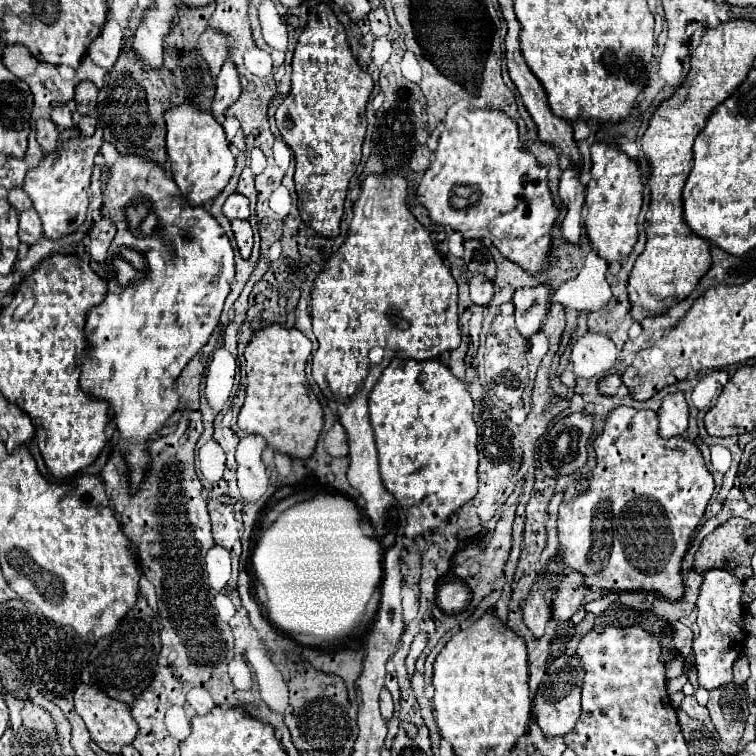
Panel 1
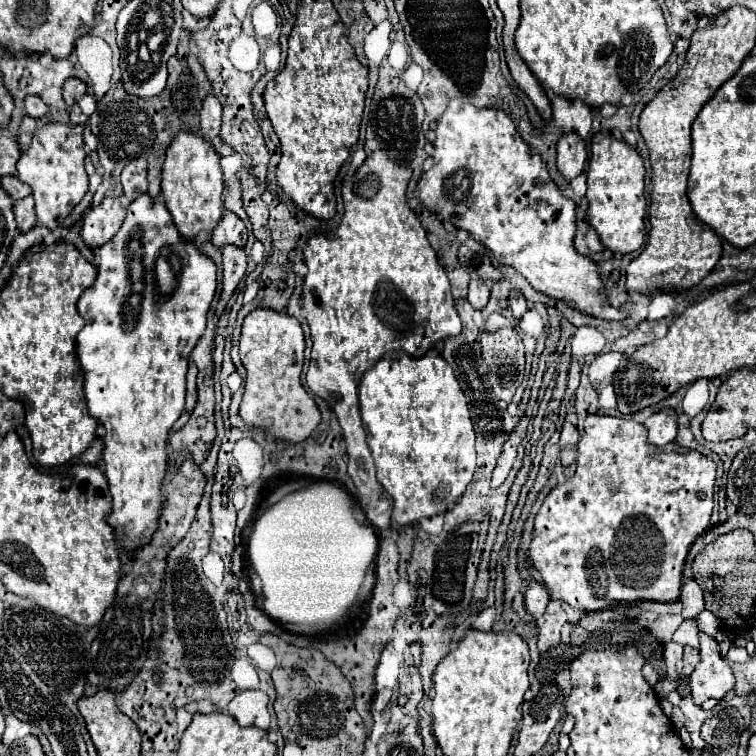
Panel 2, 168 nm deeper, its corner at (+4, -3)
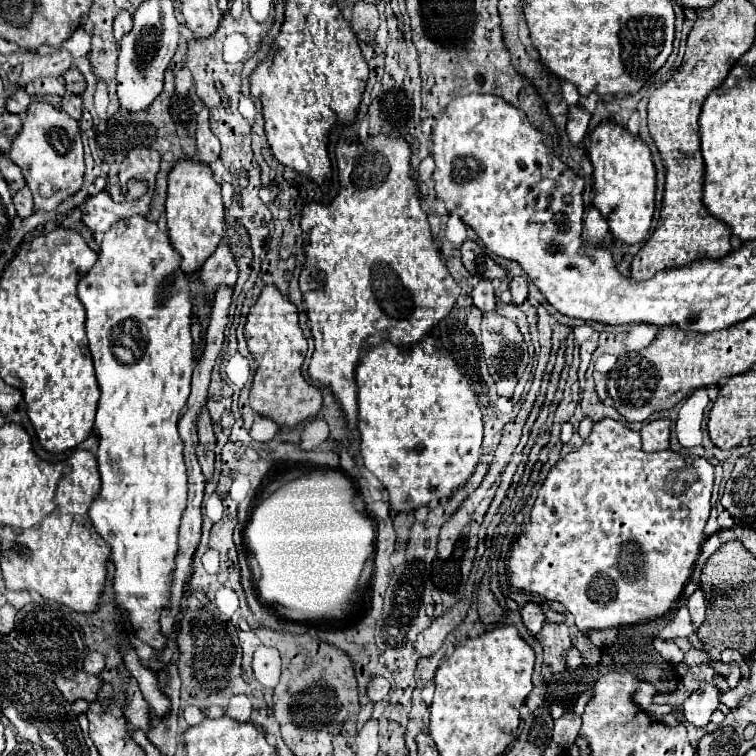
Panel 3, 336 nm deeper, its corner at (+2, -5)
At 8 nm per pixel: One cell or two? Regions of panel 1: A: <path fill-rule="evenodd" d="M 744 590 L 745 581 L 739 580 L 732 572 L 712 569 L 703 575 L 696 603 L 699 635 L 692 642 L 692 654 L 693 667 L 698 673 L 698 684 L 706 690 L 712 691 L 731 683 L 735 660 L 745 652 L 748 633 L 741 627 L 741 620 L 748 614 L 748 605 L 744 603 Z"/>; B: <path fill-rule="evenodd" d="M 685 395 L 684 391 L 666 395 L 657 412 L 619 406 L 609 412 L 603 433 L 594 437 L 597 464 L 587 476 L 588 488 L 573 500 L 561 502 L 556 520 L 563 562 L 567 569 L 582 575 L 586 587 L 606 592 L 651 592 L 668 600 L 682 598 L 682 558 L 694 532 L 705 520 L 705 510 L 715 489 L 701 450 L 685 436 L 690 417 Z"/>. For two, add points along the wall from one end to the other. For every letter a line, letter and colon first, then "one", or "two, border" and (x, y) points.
A: one
B: two, border (657, 412), (658, 433), (661, 436), (666, 438), (684, 436)

